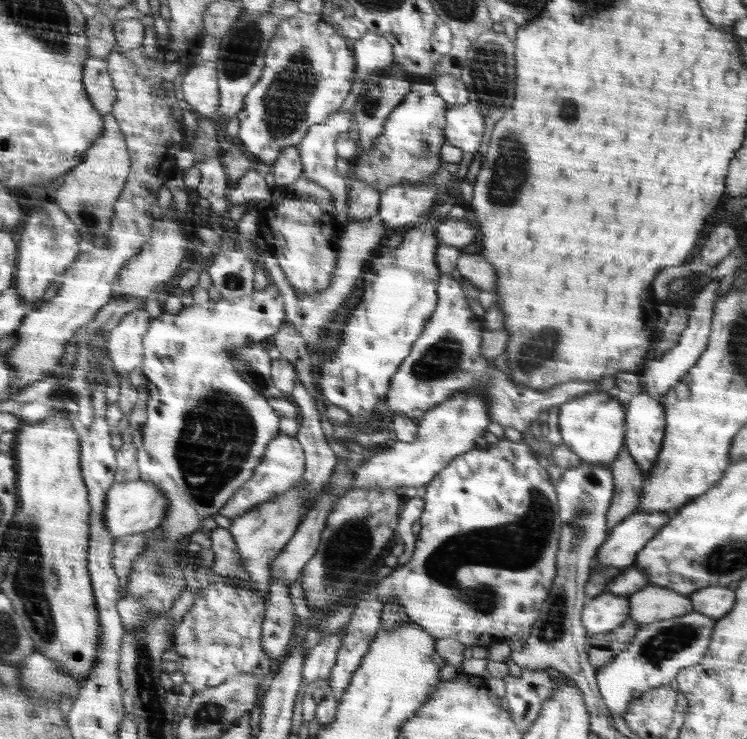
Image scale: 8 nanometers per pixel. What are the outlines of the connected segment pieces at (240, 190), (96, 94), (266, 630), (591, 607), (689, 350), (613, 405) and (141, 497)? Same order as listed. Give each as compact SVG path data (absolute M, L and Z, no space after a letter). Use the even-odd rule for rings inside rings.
M255 161L246 172L242 175L240 181L236 181L234 187L230 187L227 194L229 206L239 204L261 204L269 199L268 187L264 181L263 169Z
M90 58L85 69L85 84L96 108L107 116L119 102L115 79L110 70L109 58Z
M271 579L267 593L267 620L263 621L264 653L271 658L272 664L282 662L289 654L290 639L293 635L297 615L290 597L290 587L284 581Z
M606 592L587 601L582 609L581 621L590 636L611 633L630 616L631 602L627 596L616 596Z
M713 278L692 300L692 308L688 325L684 327L684 332L674 348L668 350L666 354L660 354L658 358L650 358L646 362L644 371L641 372L641 382L643 392L651 395L652 398L664 398L668 391L672 390L674 384L686 374L690 367L700 358L702 352L706 350L708 336L711 331L712 317L714 316L714 306L716 304L716 291L719 289L721 278Z
M598 391L574 397L559 406L558 428L562 442L574 454L578 454L582 463L594 466L609 466L619 456L626 441L626 408L622 410L620 402L610 398L608 392Z
M144 479L122 484L115 482L108 498L107 526L115 539L144 533L160 528L167 521L170 510L171 499L160 486Z

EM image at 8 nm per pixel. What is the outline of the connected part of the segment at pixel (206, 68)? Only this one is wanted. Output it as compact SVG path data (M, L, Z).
M217 62L194 65L185 76L183 92L193 111L214 121L220 112L220 82Z

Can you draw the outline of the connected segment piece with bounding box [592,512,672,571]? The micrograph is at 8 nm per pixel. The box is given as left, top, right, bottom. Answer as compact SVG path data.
M634 513L626 517L611 529L605 542L598 547L592 568L595 566L596 571L630 568L644 546L670 522L671 514Z

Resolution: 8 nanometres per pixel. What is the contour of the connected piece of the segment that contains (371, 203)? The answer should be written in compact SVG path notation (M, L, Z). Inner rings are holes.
M356 180L348 192L349 222L362 221L376 215L379 209L381 190L370 187L366 183Z

